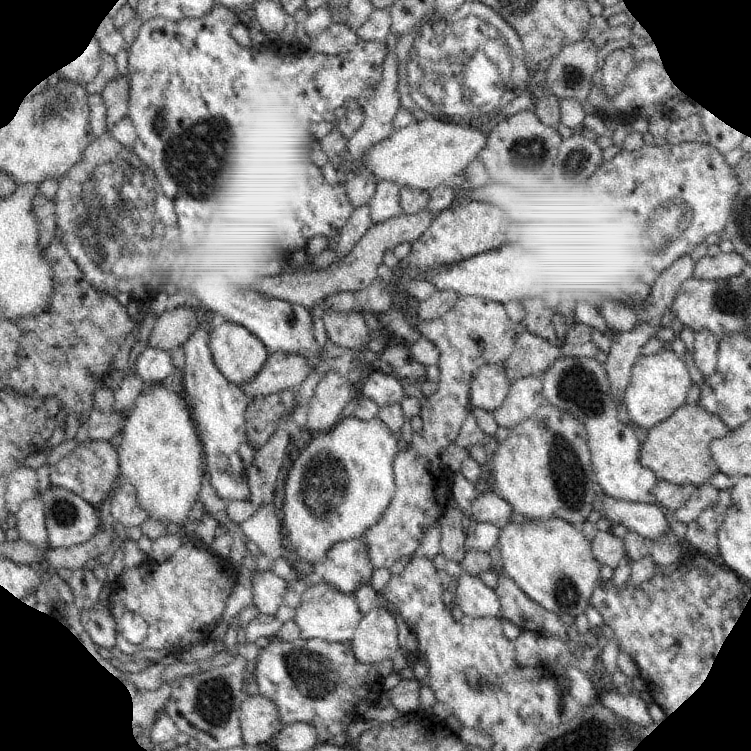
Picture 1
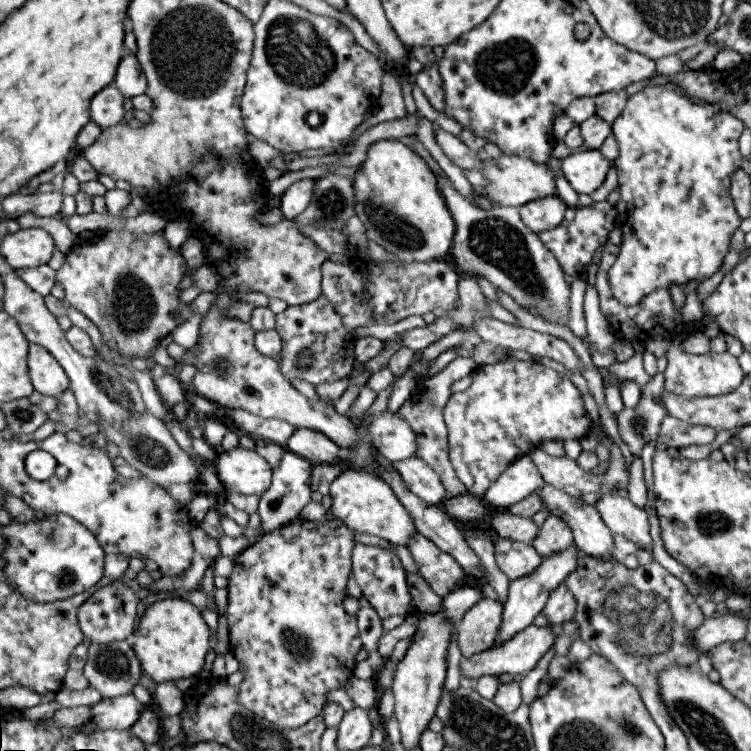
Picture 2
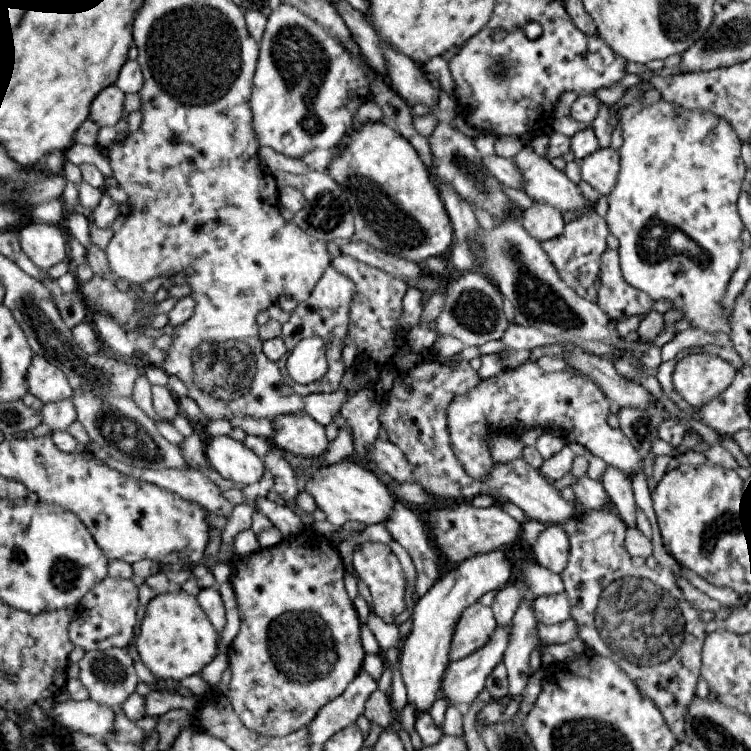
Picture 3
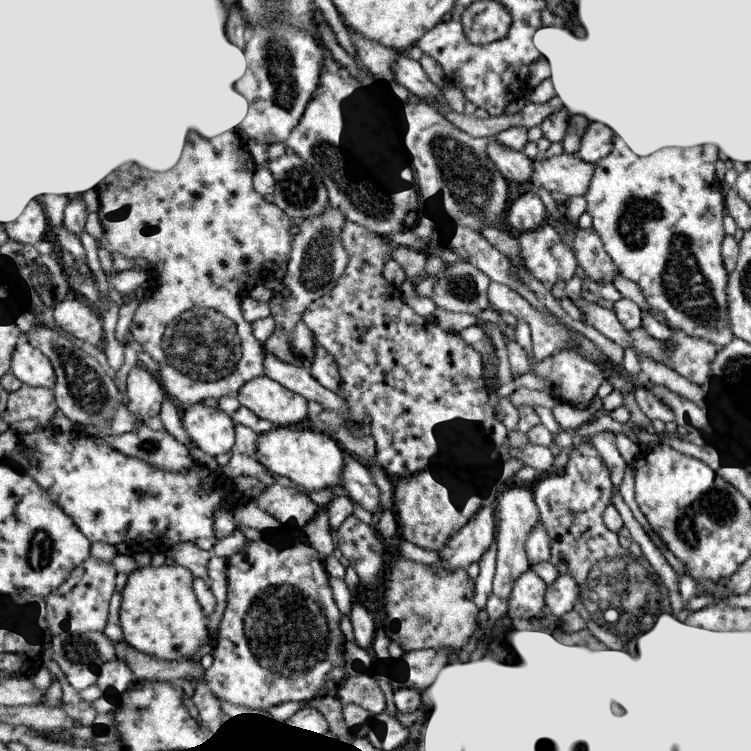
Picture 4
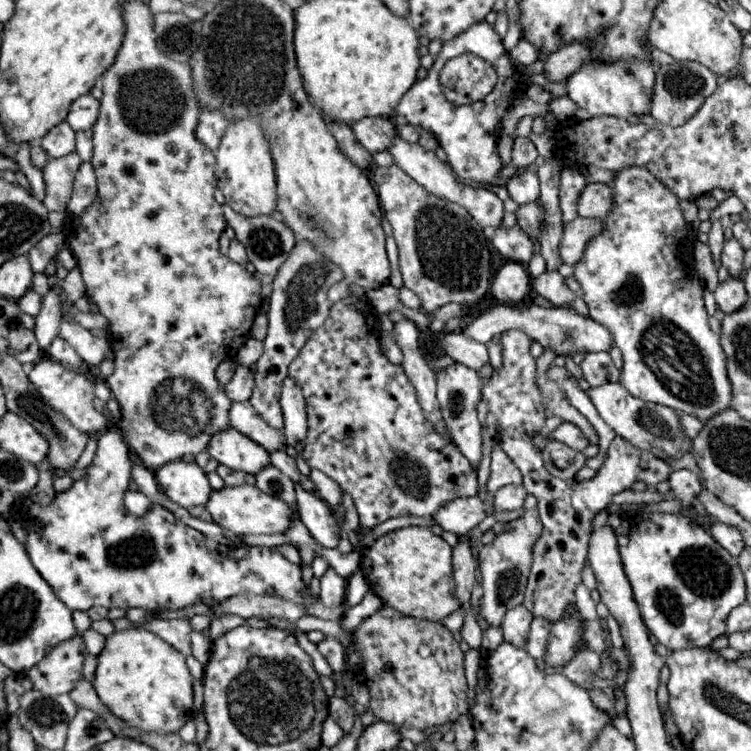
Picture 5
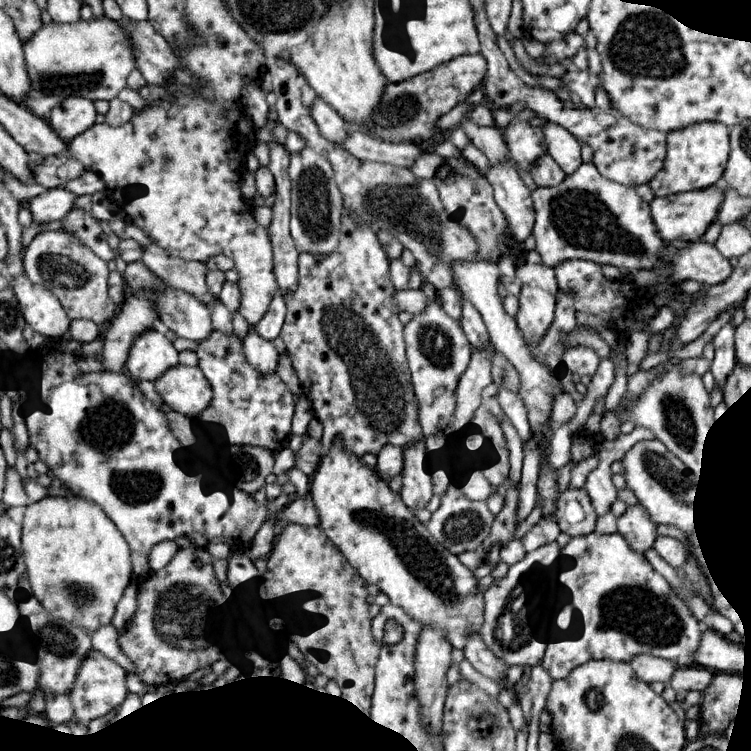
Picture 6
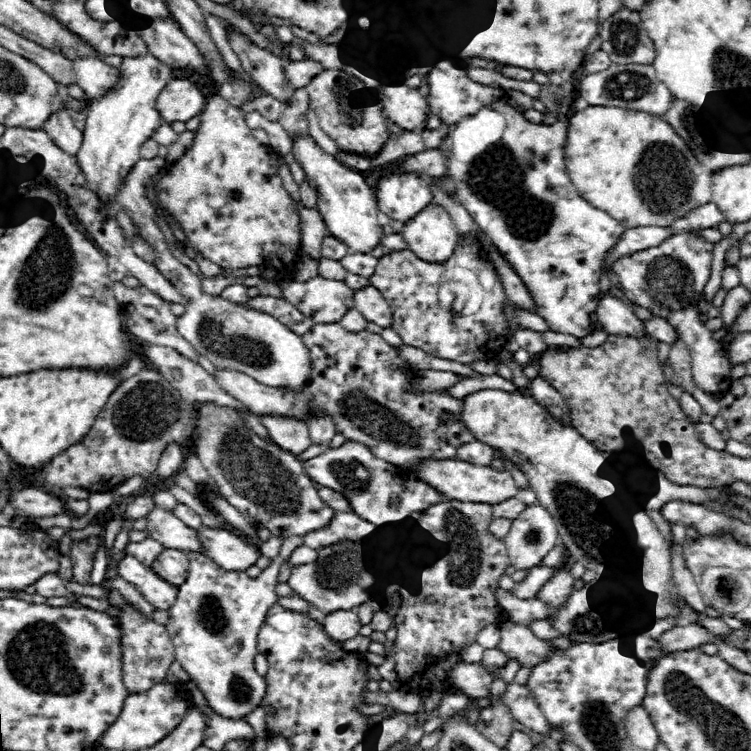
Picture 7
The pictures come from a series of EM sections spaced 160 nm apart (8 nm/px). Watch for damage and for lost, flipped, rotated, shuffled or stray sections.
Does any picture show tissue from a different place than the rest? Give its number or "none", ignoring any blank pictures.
1

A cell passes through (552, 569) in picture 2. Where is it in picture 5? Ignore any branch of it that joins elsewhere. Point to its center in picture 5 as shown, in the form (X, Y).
(384, 736)

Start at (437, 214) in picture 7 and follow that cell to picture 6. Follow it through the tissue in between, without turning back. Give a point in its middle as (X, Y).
(186, 390)

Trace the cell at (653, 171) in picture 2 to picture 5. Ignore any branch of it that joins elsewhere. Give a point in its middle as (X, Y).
(639, 280)

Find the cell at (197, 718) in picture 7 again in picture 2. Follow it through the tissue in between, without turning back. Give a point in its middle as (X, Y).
(585, 171)

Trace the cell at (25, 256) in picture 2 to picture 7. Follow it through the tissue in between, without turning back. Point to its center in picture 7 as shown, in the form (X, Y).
(181, 101)

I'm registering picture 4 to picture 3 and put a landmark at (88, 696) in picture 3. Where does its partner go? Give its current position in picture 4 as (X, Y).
(69, 674)

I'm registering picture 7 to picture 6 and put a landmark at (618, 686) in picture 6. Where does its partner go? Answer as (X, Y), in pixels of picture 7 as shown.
(670, 719)

